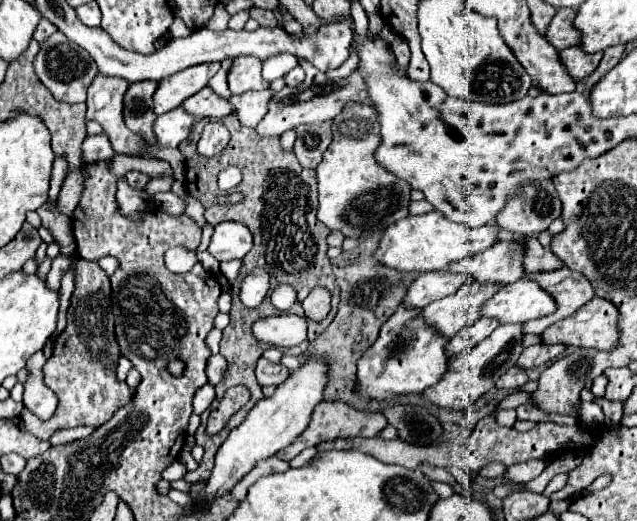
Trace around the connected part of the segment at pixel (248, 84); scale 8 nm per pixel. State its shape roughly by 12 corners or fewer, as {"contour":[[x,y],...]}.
{"contour":[[256,56],[234,60],[228,86],[232,94],[262,90],[262,60]]}

